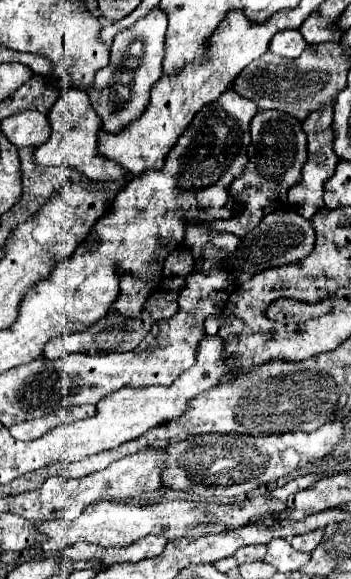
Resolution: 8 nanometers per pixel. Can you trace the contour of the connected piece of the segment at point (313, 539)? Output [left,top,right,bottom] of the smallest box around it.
[292,528,322,554]

